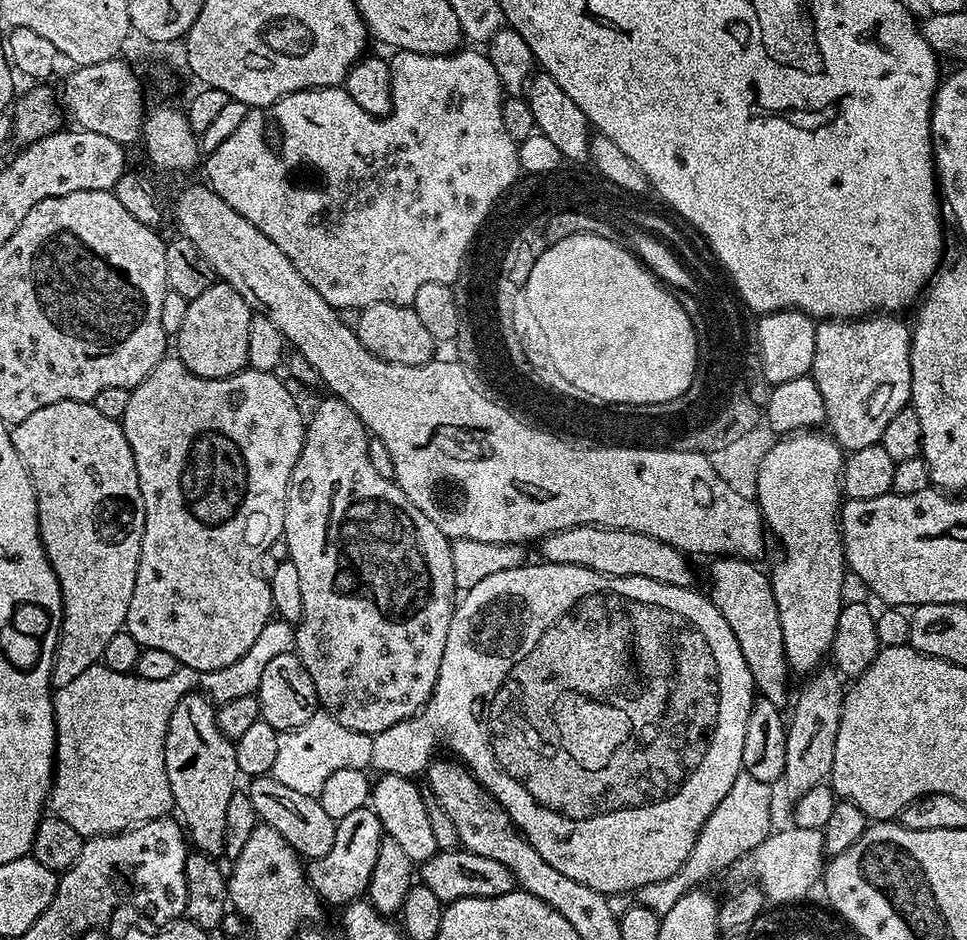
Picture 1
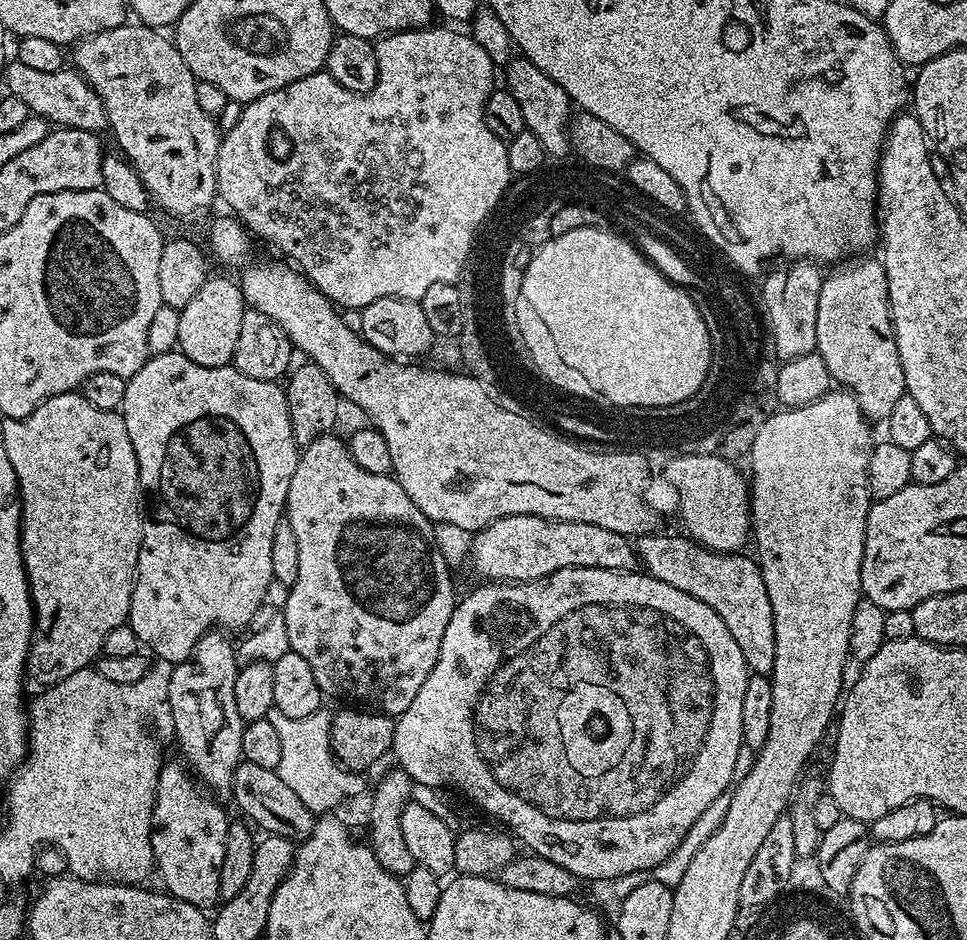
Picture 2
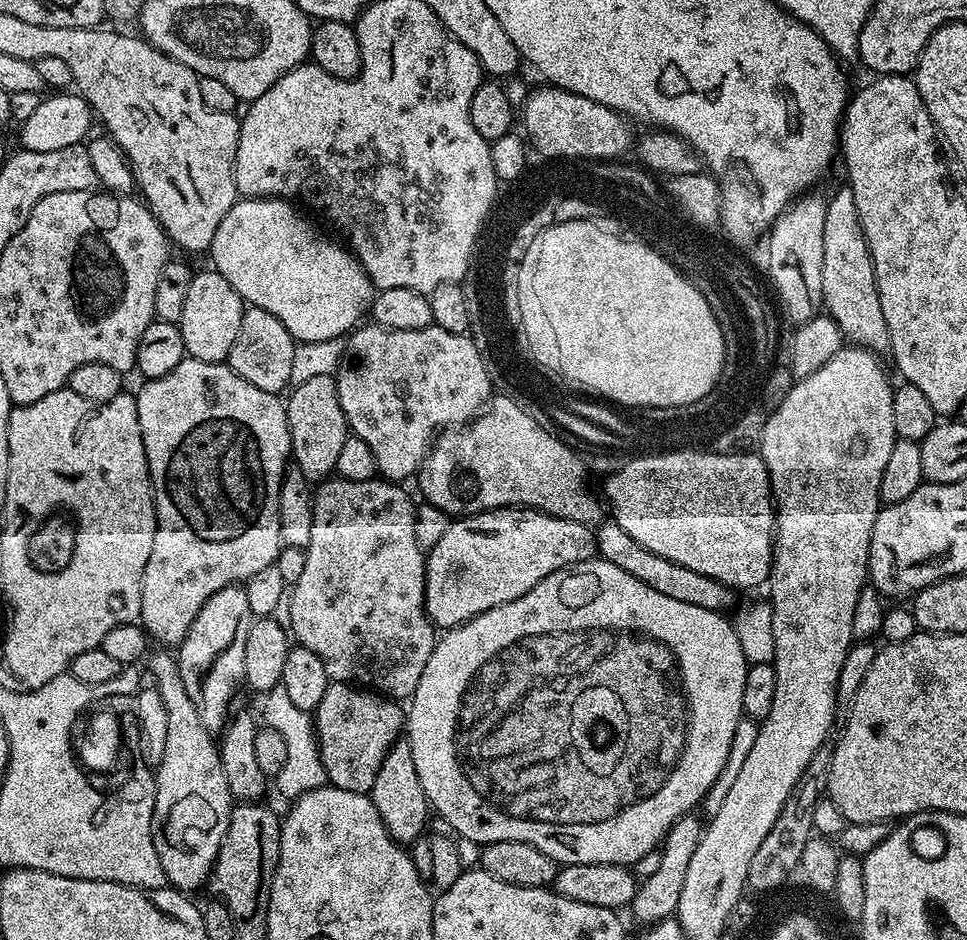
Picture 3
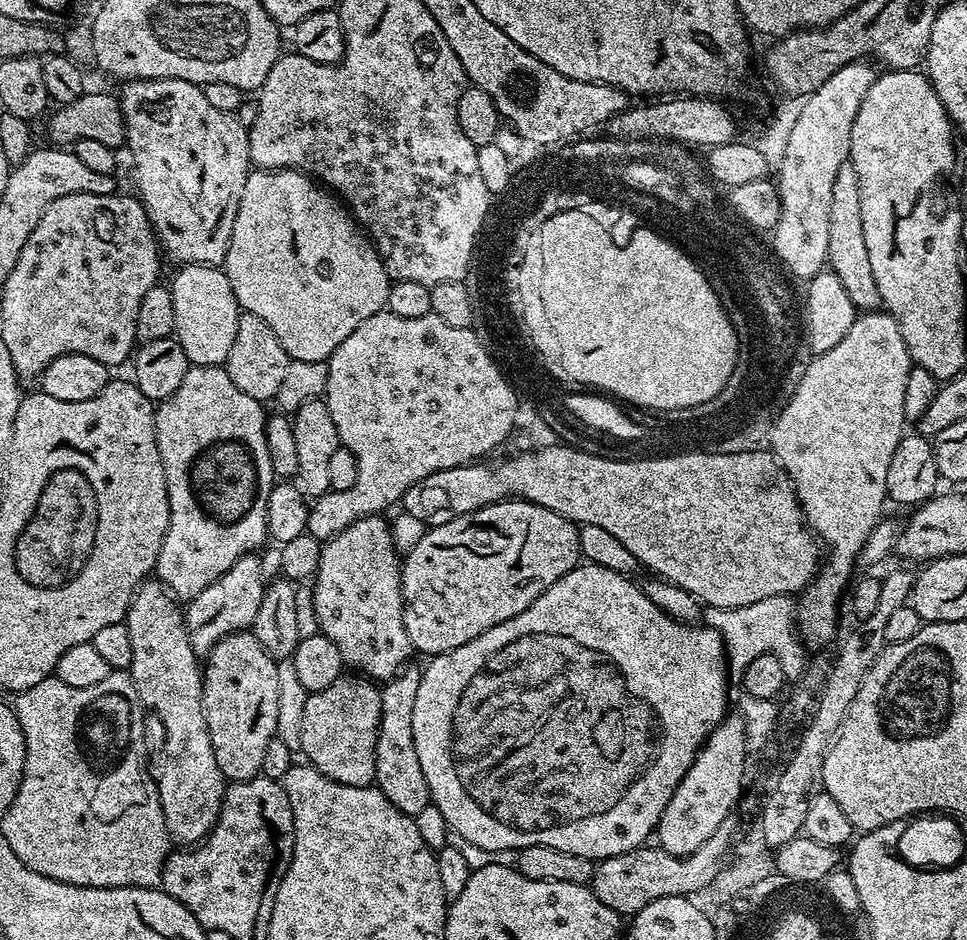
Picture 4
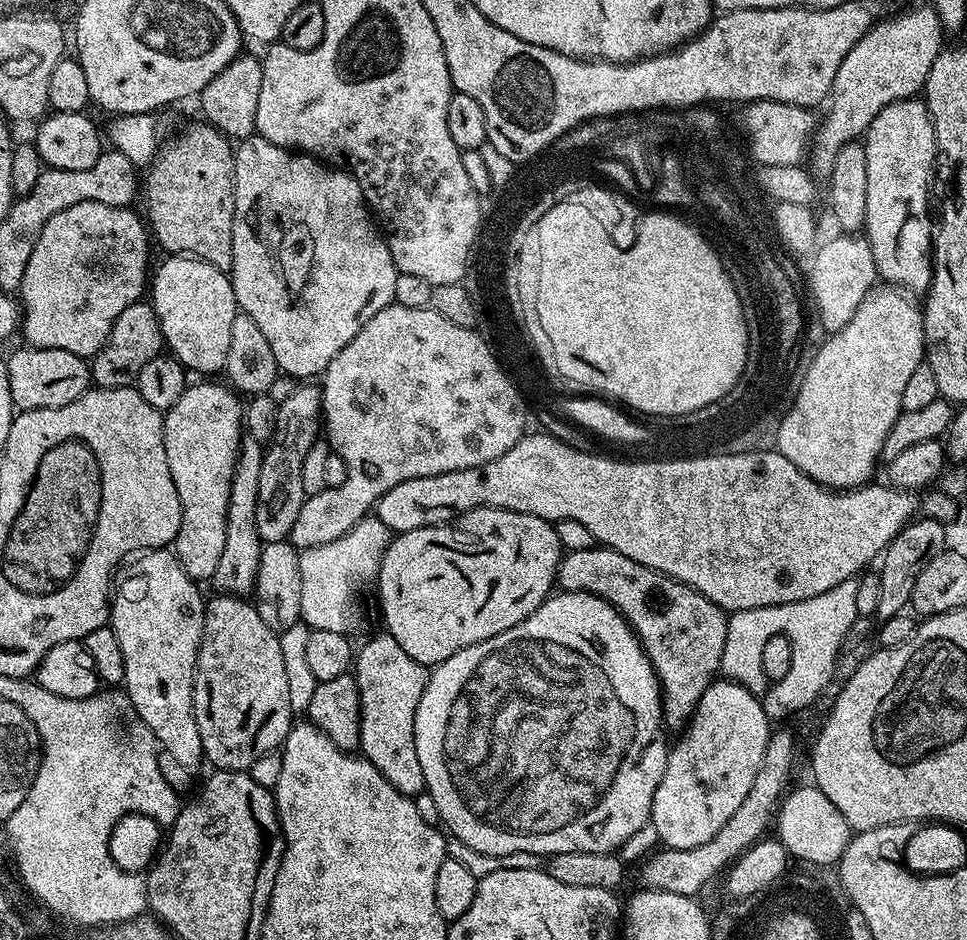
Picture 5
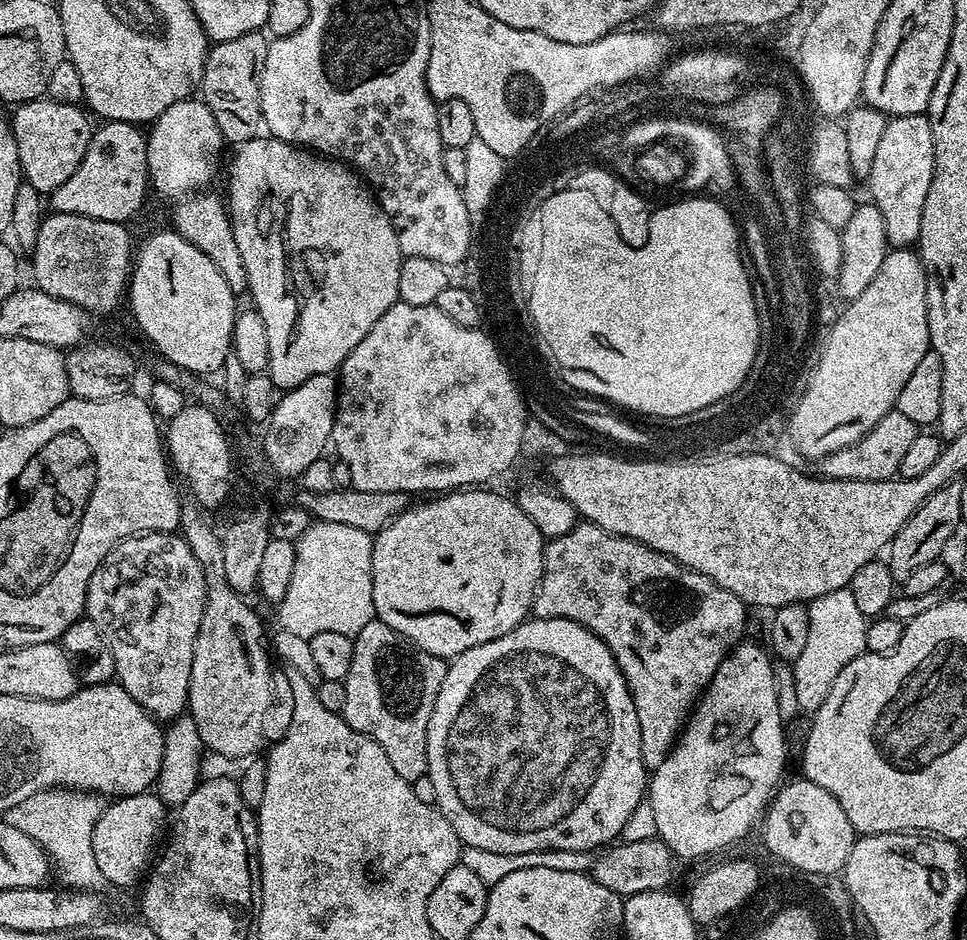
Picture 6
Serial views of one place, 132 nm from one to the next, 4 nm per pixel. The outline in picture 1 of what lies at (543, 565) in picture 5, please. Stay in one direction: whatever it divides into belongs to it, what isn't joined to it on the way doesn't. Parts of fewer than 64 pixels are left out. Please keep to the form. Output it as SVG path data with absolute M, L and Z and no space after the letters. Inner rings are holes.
M594 524L586 526L574 526L561 532L551 532L549 536L539 541L538 548L545 561L549 564L569 564L570 566L582 566L595 572L601 572L607 576L641 576L642 578L654 578L654 582L666 582L666 586L693 587L692 568L688 565L689 557L679 552L674 546L662 542L658 538L650 538L650 534L642 534L625 528L598 528Z

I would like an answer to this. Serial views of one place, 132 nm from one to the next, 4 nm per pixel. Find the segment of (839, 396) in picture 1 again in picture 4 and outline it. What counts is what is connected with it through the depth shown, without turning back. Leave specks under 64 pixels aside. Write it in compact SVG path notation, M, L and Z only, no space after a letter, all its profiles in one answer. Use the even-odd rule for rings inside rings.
M851 162L842 165L838 169L838 175L834 177L827 267L838 278L838 282L842 282L843 289L857 310L876 310L881 307L878 282L874 282L870 253L866 251L866 234L862 234L862 196L858 173L854 171Z

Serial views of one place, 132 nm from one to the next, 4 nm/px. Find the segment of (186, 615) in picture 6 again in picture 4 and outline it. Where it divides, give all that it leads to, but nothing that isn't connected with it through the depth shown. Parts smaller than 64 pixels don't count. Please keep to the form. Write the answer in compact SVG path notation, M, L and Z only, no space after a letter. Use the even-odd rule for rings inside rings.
M145 582L136 589L132 605L128 607L126 623L130 630L130 646L134 646L134 658L130 675L140 702L149 713L160 719L164 731L164 781L159 781L162 814L166 818L168 839L176 846L195 846L216 825L220 807L224 801L226 781L218 762L214 762L214 746L210 746L210 730L206 730L206 718L202 706L202 664L188 641L181 605L159 582Z

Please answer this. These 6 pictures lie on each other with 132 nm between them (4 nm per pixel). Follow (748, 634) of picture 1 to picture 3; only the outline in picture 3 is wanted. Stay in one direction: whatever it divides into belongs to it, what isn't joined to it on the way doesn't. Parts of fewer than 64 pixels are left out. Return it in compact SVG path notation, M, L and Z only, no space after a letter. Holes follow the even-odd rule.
M604 522L595 529L596 550L599 559L610 562L610 566L618 566L618 570L626 570L638 582L646 582L650 590L658 590L658 594L666 594L678 602L690 602L694 606L702 606L706 610L723 613L724 608L732 604L733 589L714 578L706 578L706 574L697 574L686 566L678 566L678 562L670 562L670 558L662 558L654 554L654 550L646 550L646 546L638 546L622 526L615 522ZM608 523L608 524L607 524Z

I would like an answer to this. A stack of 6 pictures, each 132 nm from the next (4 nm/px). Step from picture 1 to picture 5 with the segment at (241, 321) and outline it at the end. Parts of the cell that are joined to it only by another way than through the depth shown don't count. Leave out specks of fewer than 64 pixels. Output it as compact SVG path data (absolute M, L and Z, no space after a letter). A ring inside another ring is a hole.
M172 254L164 259L168 260L155 265L150 276L150 303L158 314L167 351L193 373L219 373L228 357L230 330L238 311L229 273L194 256Z

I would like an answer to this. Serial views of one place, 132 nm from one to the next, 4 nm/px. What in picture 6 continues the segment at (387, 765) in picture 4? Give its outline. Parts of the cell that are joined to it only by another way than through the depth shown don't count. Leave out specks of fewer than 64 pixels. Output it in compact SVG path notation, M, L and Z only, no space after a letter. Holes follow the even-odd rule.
M379 618L373 620L354 637L354 659L350 662L350 674L346 674L344 689L343 718L358 734L366 734L386 750L386 758L394 765L398 778L414 781L428 774L428 727L430 714L434 710L434 702L438 698L438 690L442 690L442 682L446 682L446 670L449 661L442 656L435 656L421 648L415 648L402 634L398 634L390 626L386 626Z

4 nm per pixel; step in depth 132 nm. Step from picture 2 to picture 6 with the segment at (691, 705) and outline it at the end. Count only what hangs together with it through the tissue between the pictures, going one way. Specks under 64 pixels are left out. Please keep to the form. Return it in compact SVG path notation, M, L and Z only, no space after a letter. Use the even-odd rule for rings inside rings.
M529 618L523 624L502 634L502 638L494 638L482 646L474 646L466 650L461 656L451 657L448 669L446 670L446 682L442 682L442 690L438 690L438 698L434 702L434 710L430 714L430 726L428 727L428 737L426 738L428 747L428 774L430 782L434 782L434 794L436 795L435 805L440 809L440 813L454 826L454 834L458 834L461 845L464 848L477 848L478 850L494 850L494 854L530 854L531 852L586 852L591 853L592 848L603 849L611 845L617 839L616 836L632 820L632 815L636 812L636 807L642 804L646 796L646 789L650 783L650 770L644 764L642 758L642 738L638 730L638 714L634 710L632 695L628 689L628 684L624 681L624 675L616 665L616 659L612 651L586 626L582 626L573 620L566 618Z

